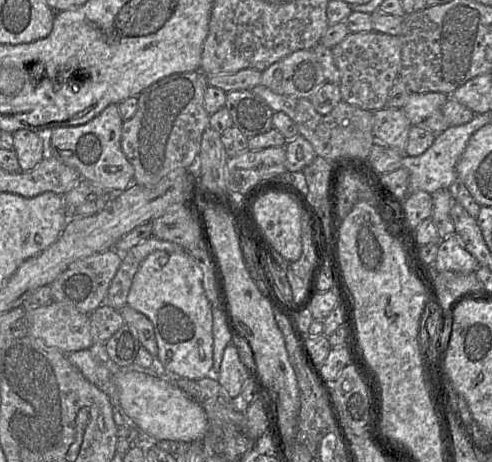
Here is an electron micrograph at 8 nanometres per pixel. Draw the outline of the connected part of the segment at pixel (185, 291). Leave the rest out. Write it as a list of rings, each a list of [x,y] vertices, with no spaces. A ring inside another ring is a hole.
[[[185,250],[173,253],[154,251],[140,263],[127,296],[126,305],[152,322],[158,345],[157,360],[172,376],[201,379],[207,377],[213,365],[212,309],[202,280],[202,270]]]

